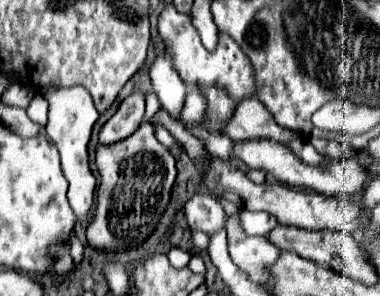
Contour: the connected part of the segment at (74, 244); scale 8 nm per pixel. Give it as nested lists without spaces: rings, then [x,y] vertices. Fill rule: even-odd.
[[[72,230],[72,234],[70,234],[70,244],[71,244],[70,254],[73,258],[74,265],[77,265],[83,259],[84,245],[76,237],[75,230]]]

